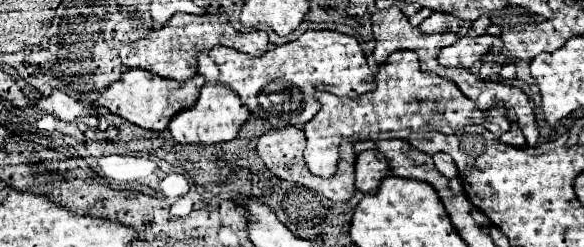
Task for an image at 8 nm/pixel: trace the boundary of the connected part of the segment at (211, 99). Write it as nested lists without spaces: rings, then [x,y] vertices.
[[[201,51],[197,55],[197,61],[199,61],[199,73],[205,77],[201,95],[193,107],[183,109],[181,113],[177,113],[173,117],[173,121],[169,123],[169,131],[171,131],[173,139],[181,145],[205,145],[207,147],[207,145],[233,141],[239,135],[241,127],[247,123],[249,109],[245,109],[245,105],[241,103],[237,93],[233,93],[233,89],[219,85],[219,81],[217,81],[219,69],[205,51]]]

